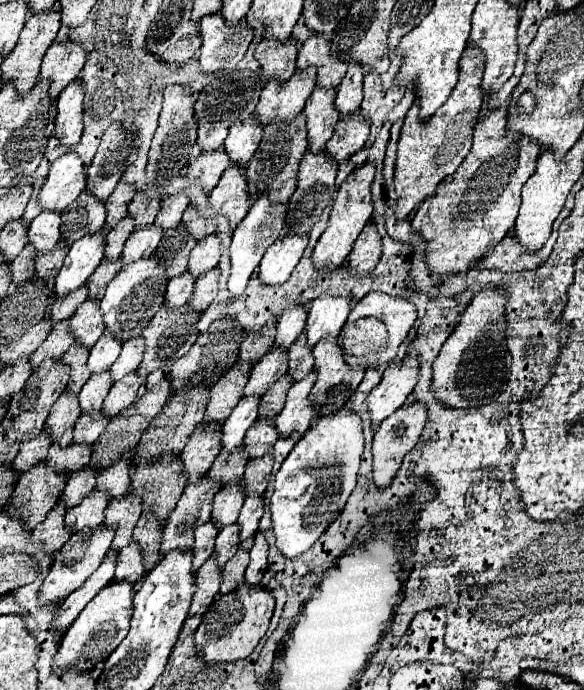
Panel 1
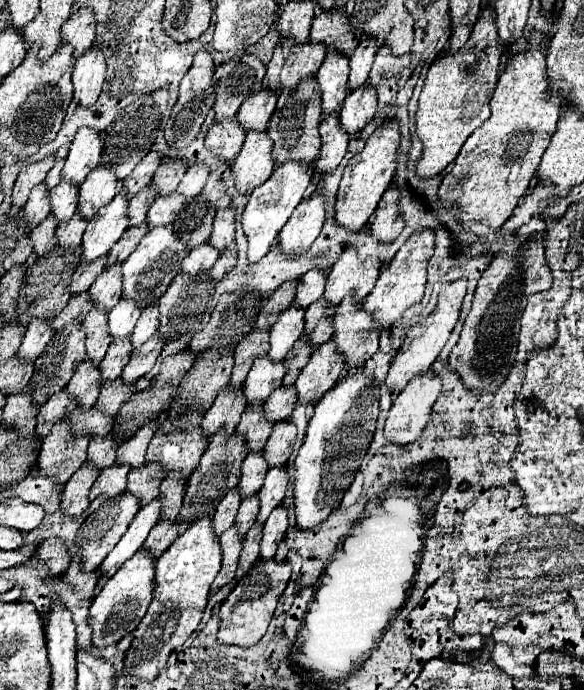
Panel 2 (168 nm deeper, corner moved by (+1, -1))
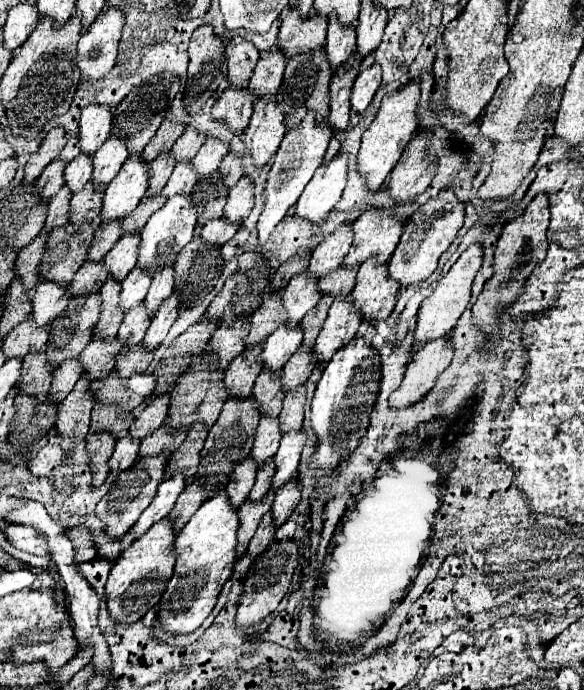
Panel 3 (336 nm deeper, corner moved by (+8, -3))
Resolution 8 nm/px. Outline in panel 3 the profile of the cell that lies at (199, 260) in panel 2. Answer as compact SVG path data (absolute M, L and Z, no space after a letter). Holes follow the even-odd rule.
M216 219L202 227L200 237L206 245L224 245L226 241L230 241L234 237L238 227L240 225L228 225L228 223L224 223L224 219Z

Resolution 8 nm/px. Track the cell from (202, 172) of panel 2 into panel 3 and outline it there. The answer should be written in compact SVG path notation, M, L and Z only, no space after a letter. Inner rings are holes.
M206 139L206 143L200 147L198 155L192 159L194 171L198 173L198 177L206 177L212 175L218 169L218 163L222 161L222 157L228 153L226 143L218 141L218 139Z

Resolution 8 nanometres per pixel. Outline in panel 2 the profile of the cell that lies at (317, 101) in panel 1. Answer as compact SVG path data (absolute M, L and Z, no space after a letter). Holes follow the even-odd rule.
M327 51L323 65L319 67L317 79L323 97L323 115L339 111L343 99L347 97L347 71L349 71L349 57L339 55L339 51Z

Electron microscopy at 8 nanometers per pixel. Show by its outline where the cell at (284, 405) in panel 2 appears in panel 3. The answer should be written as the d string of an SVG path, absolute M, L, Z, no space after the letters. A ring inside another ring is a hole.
M300 347L282 369L282 391L284 393L294 391L302 383L306 383L310 373L312 373L312 349Z

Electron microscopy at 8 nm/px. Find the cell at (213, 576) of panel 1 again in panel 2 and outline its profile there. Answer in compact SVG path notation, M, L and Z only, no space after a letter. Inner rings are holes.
M237 525L229 527L223 535L221 535L221 549L223 549L223 565L221 565L221 571L213 583L213 589L211 591L217 591L219 587L223 587L225 583L229 583L233 577L235 577L235 571L237 571L237 561L239 561L239 555L241 555L241 547L243 547L243 539L245 535L239 533Z

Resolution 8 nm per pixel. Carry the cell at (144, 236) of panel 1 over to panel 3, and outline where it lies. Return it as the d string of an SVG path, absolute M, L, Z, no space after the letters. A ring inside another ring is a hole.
M192 163L176 165L170 179L168 179L168 183L166 183L166 187L162 189L162 197L170 199L170 197L174 197L178 193L188 195L196 181L198 181L198 177L196 177L196 173L192 173Z

